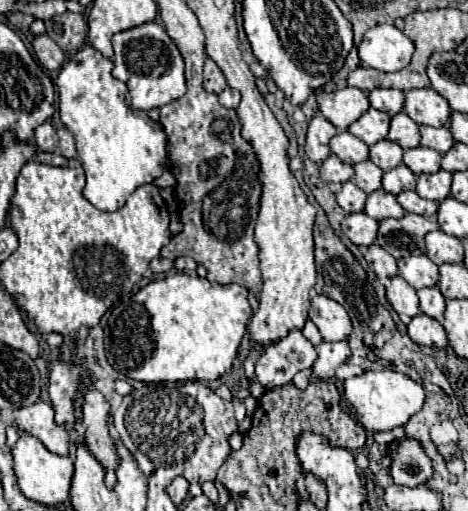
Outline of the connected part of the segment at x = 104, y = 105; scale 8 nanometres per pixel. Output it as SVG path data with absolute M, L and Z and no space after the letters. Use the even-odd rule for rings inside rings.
M85 45L79 49L63 67L57 77L59 87L59 115L63 125L73 133L77 143L79 161L87 175L87 185L83 189L83 195L91 205L95 205L101 211L115 211L125 205L125 201L131 197L131 193L139 185L153 183L161 173L169 167L169 155L167 155L167 137L163 133L163 125L159 121L153 121L145 111L135 111L129 105L129 89L123 81L115 79L111 75L113 61L105 59L99 51L95 51L91 45Z

